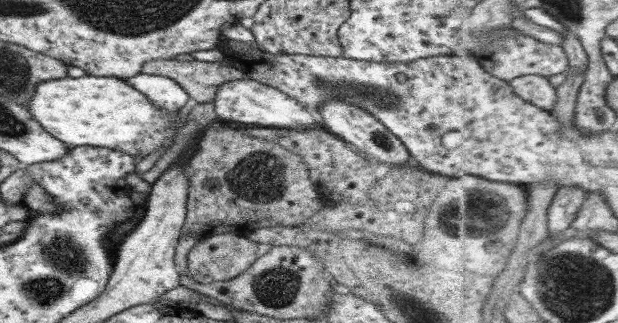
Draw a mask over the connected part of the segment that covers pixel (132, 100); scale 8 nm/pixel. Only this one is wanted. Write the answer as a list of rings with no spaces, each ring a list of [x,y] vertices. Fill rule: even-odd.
[[[84,75],[79,78],[65,77],[55,80],[40,82],[35,87],[35,92],[31,95],[31,100],[27,108],[32,117],[51,136],[58,138],[64,144],[71,146],[105,146],[111,150],[125,150],[131,156],[137,156],[140,161],[143,156],[156,152],[159,146],[173,144],[175,129],[182,127],[185,123],[177,123],[178,112],[164,112],[155,107],[147,96],[141,94],[129,84],[123,82],[124,79],[115,77],[102,77]]]

